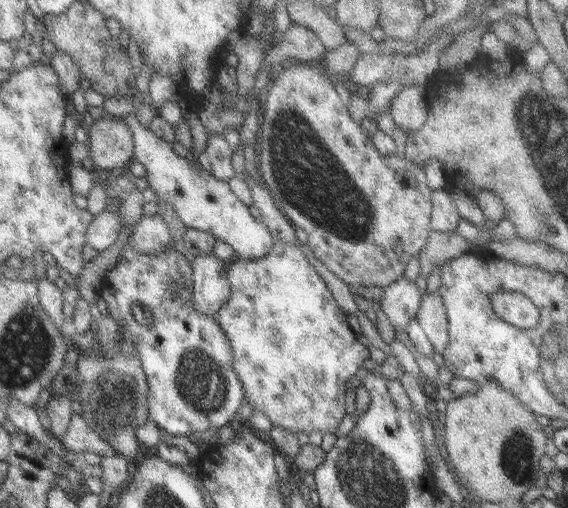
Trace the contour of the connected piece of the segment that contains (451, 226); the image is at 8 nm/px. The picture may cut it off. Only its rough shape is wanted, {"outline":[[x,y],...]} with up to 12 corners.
{"outline":[[446,189],[433,190],[429,226],[455,231],[461,218]]}

